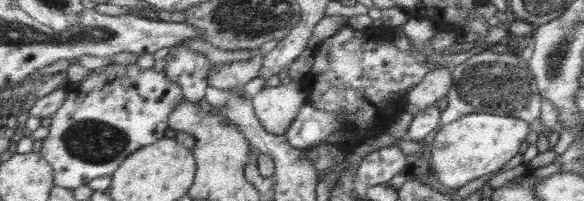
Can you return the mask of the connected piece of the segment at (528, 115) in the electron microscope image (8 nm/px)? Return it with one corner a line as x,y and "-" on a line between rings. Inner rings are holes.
482,51
455,66
450,72
447,106
440,113
438,129
465,114
493,114
519,118
529,124
540,116
539,94
527,61
514,54

